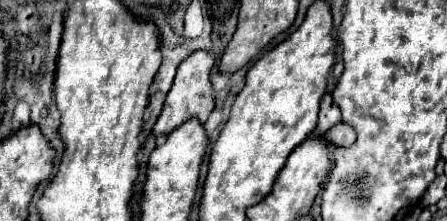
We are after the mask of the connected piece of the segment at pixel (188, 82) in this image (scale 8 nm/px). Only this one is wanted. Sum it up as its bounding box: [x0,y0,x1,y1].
[153,51,215,135]

